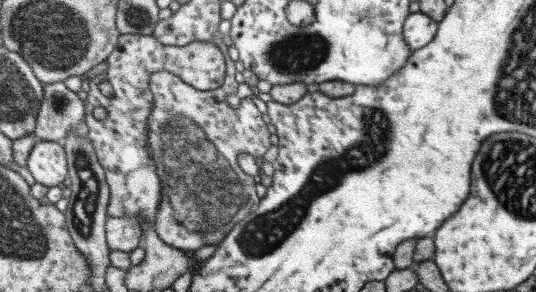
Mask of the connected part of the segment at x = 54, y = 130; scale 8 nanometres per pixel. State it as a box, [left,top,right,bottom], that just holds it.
[34,81,85,142]

